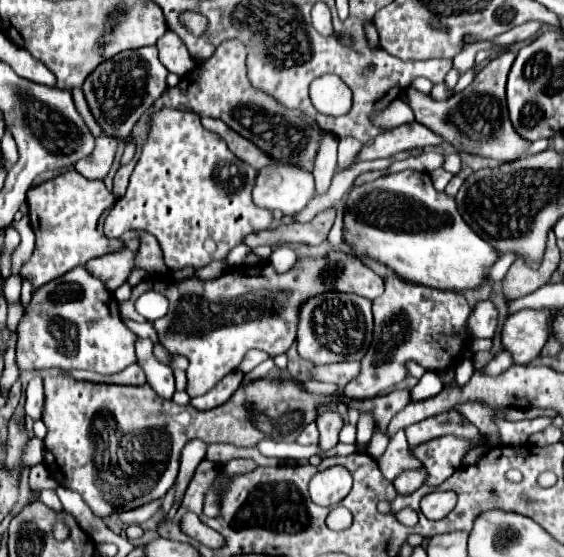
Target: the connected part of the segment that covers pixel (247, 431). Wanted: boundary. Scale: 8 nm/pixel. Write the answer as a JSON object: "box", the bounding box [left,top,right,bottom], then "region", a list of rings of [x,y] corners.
{"box":[42,374,334,518],"region":[[[58,374],[58,376],[52,376],[52,380],[44,380],[44,392],[46,392],[46,406],[44,406],[44,416],[42,416],[42,422],[46,424],[48,428],[48,434],[44,438],[44,464],[46,468],[50,470],[50,474],[56,478],[56,482],[68,490],[74,490],[82,496],[82,500],[90,506],[90,510],[100,516],[100,518],[106,518],[110,516],[112,512],[126,512],[126,510],[132,510],[132,508],[138,508],[142,504],[148,504],[152,500],[158,500],[162,498],[174,484],[176,476],[178,476],[178,468],[180,468],[180,456],[182,456],[182,448],[188,440],[192,438],[200,438],[204,440],[206,444],[216,444],[216,442],[226,442],[226,444],[234,444],[238,448],[256,448],[256,444],[260,440],[276,440],[276,442],[296,442],[296,438],[300,436],[302,428],[310,422],[314,422],[316,418],[316,408],[318,404],[324,404],[324,402],[330,402],[334,398],[330,396],[314,396],[314,394],[308,394],[300,382],[292,380],[292,378],[262,378],[262,380],[254,380],[250,382],[248,386],[240,386],[232,398],[218,406],[218,408],[212,408],[212,410],[206,410],[206,412],[200,412],[196,408],[192,408],[190,404],[188,406],[178,406],[176,402],[168,402],[168,400],[160,400],[160,396],[156,396],[152,392],[152,388],[148,384],[144,386],[114,386],[114,384],[94,384],[94,382],[84,382],[84,380],[74,380],[72,376],[66,376],[66,374]]]}

